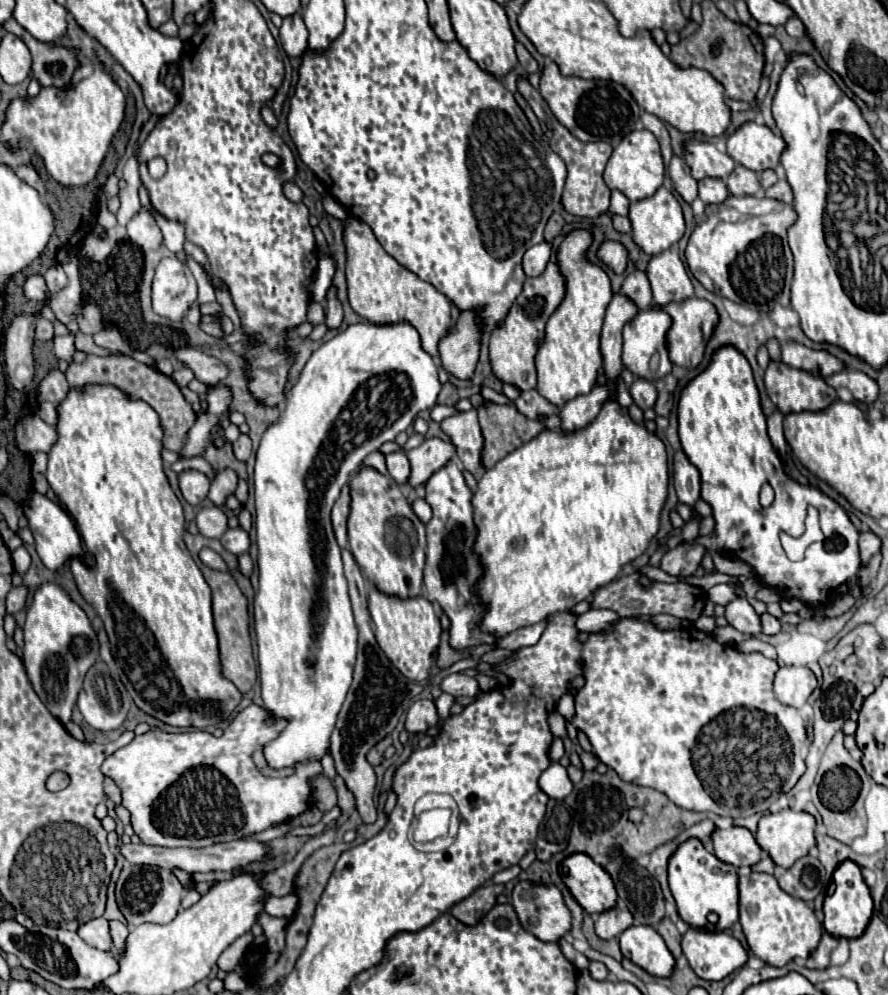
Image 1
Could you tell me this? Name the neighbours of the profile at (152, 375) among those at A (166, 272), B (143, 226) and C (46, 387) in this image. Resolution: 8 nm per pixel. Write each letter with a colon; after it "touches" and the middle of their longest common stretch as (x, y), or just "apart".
A: apart
B: apart
C: touches (66, 380)

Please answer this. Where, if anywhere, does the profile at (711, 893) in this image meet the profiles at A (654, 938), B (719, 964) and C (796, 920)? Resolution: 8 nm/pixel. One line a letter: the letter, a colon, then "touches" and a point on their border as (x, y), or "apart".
A: apart
B: touches (706, 929)
C: touches (738, 894)

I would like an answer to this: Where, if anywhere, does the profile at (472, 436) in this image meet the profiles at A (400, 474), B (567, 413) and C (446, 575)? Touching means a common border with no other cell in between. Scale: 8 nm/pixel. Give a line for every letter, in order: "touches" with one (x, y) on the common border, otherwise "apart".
A: apart
B: apart
C: touches (458, 462)

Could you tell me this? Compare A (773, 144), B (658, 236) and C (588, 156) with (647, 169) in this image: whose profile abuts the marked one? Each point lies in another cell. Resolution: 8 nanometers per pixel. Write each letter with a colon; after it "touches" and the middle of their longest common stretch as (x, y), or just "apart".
A: apart
B: touches (649, 196)
C: touches (603, 172)

